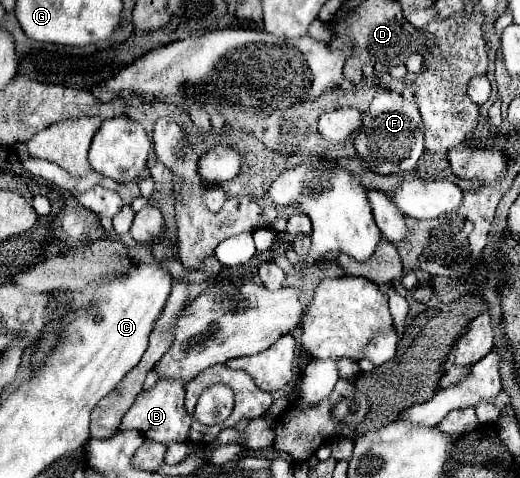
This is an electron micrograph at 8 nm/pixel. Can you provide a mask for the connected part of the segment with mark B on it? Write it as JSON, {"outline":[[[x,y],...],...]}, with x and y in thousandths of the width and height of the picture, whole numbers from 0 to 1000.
{"outline":[[[306,793],[290,814],[271,818],[252,847],[252,856],[240,864],[240,872],[229,885],[229,902],[260,897],[271,902],[279,914],[298,918],[306,927],[333,927],[333,923],[360,923],[363,918],[363,889],[371,881],[367,868],[356,860],[356,835],[352,835],[356,805],[337,793]]]}

